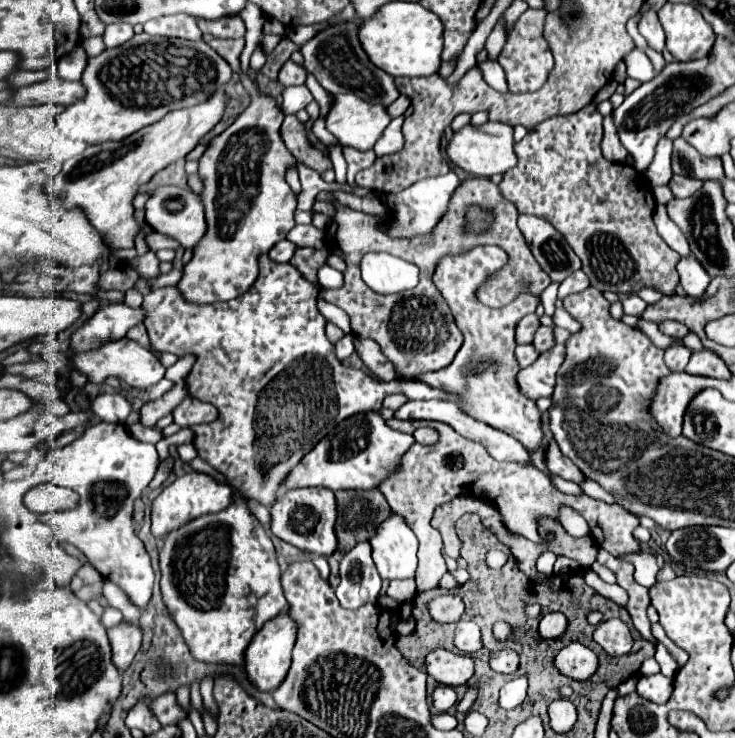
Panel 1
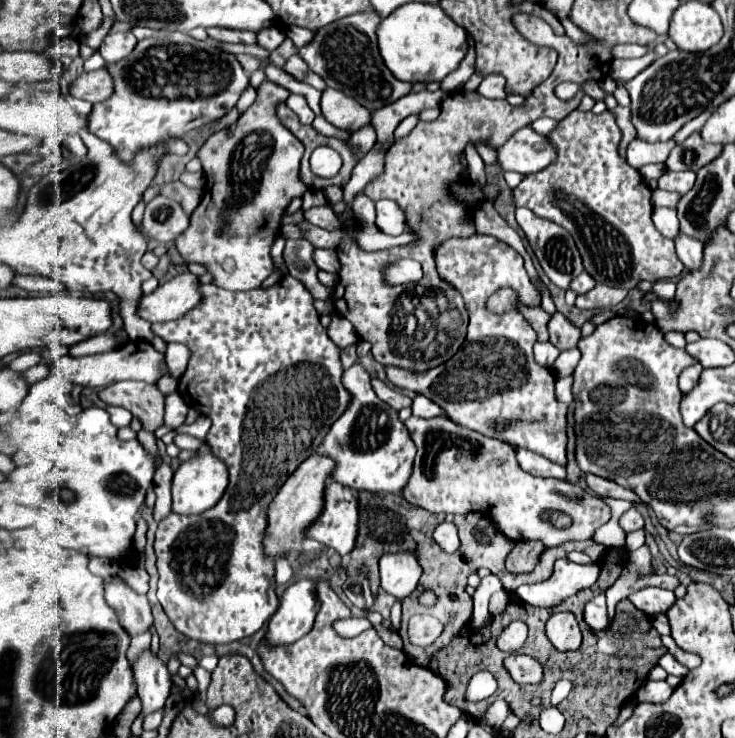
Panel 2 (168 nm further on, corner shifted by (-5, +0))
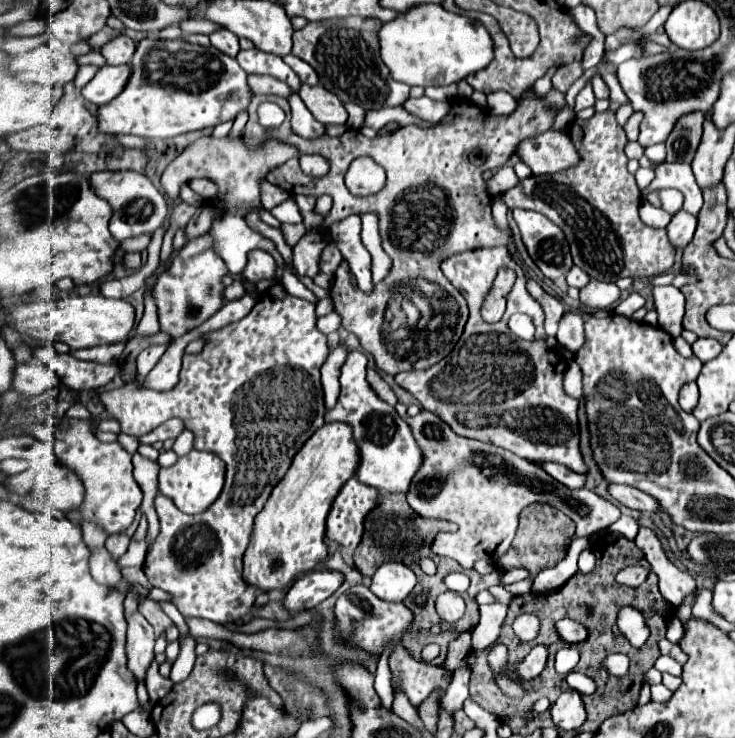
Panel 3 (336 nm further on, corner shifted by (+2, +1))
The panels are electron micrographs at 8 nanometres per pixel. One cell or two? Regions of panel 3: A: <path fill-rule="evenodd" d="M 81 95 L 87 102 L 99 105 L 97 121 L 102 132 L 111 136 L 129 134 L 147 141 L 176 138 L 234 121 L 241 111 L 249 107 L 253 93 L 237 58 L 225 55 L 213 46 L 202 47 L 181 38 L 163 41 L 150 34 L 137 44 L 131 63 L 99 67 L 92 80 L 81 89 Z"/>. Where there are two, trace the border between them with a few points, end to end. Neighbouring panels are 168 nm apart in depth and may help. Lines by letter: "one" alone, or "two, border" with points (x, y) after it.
A: two, border (131, 63), (131, 74), (125, 86), (115, 97), (99, 106)

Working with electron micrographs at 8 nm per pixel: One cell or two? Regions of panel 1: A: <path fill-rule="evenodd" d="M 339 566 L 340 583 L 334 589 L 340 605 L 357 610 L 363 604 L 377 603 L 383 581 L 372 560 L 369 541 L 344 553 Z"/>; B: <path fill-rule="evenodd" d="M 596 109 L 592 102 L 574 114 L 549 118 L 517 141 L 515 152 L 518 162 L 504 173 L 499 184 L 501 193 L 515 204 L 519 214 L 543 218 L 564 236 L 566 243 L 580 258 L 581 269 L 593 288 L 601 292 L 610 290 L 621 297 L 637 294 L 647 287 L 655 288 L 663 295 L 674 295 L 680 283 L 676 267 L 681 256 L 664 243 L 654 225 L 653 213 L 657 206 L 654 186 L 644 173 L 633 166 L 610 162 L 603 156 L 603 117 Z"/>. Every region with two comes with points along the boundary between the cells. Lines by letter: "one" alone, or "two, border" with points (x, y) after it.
A: one
B: one

